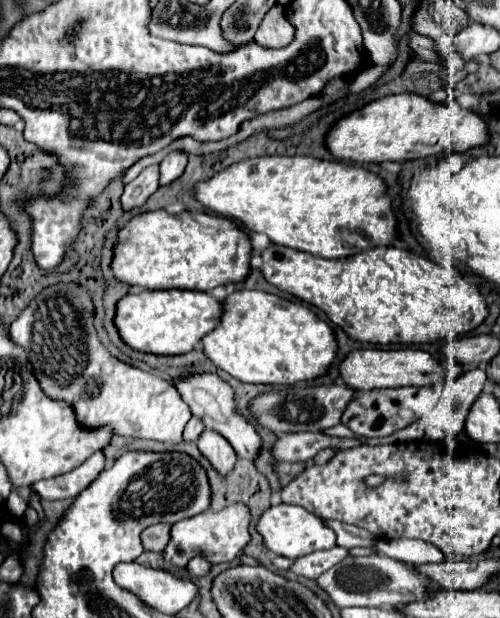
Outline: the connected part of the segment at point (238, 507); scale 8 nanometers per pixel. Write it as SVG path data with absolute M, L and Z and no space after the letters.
M230 504L220 512L206 510L198 516L180 520L172 526L172 536L162 556L166 562L170 562L176 568L186 568L188 562L198 554L204 556L210 564L232 562L242 552L242 548L250 542L248 522L250 522L250 512L244 504Z

